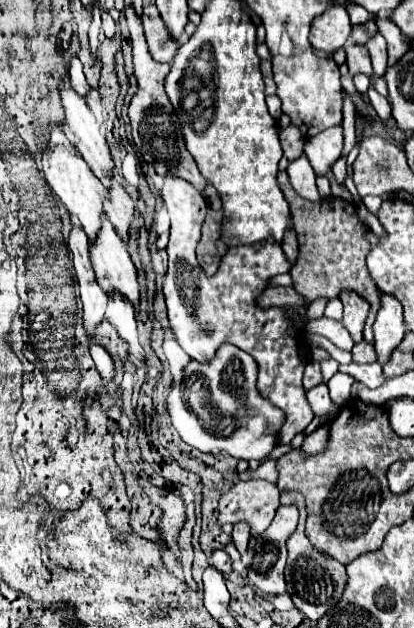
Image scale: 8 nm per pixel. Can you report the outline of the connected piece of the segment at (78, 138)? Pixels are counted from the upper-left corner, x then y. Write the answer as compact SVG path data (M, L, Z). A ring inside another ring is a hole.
M65 67L65 73L59 81L59 95L61 95L61 105L65 109L65 121L63 121L63 131L67 133L67 137L71 139L71 143L75 145L75 149L81 151L83 159L89 163L89 167L93 169L93 173L101 179L101 183L105 187L109 187L109 175L111 175L111 169L113 169L113 159L111 159L111 153L109 153L109 145L105 141L105 135L101 133L101 123L95 119L95 115L91 113L87 101L83 95L79 95L73 85L71 85L71 79L69 79L69 73L67 73L67 67Z

